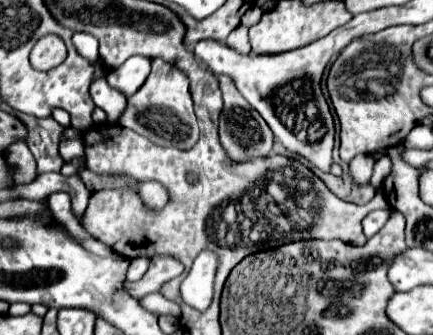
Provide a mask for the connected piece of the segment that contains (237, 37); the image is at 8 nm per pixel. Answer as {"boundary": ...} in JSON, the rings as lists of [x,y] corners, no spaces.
{"boundary":[[[239,25],[237,29],[233,30],[233,33],[227,37],[225,41],[231,49],[237,49],[241,54],[249,54],[251,46],[249,40],[247,40],[247,27]]]}

